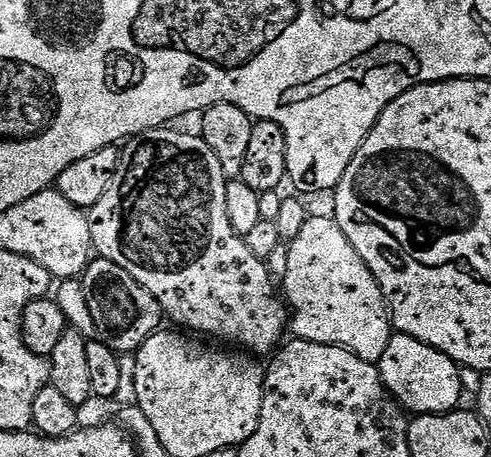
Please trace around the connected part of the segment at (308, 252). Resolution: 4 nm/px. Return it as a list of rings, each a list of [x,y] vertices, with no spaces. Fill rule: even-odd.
[[[308,217],[299,234],[288,243],[290,254],[287,272],[283,277],[283,295],[291,309],[292,335],[298,340],[346,348],[359,354],[359,358],[380,365],[383,350],[387,350],[387,342],[395,335],[389,305],[385,302],[379,282],[373,277],[363,258],[359,258],[355,246],[347,242],[347,234],[343,234],[336,219]]]

